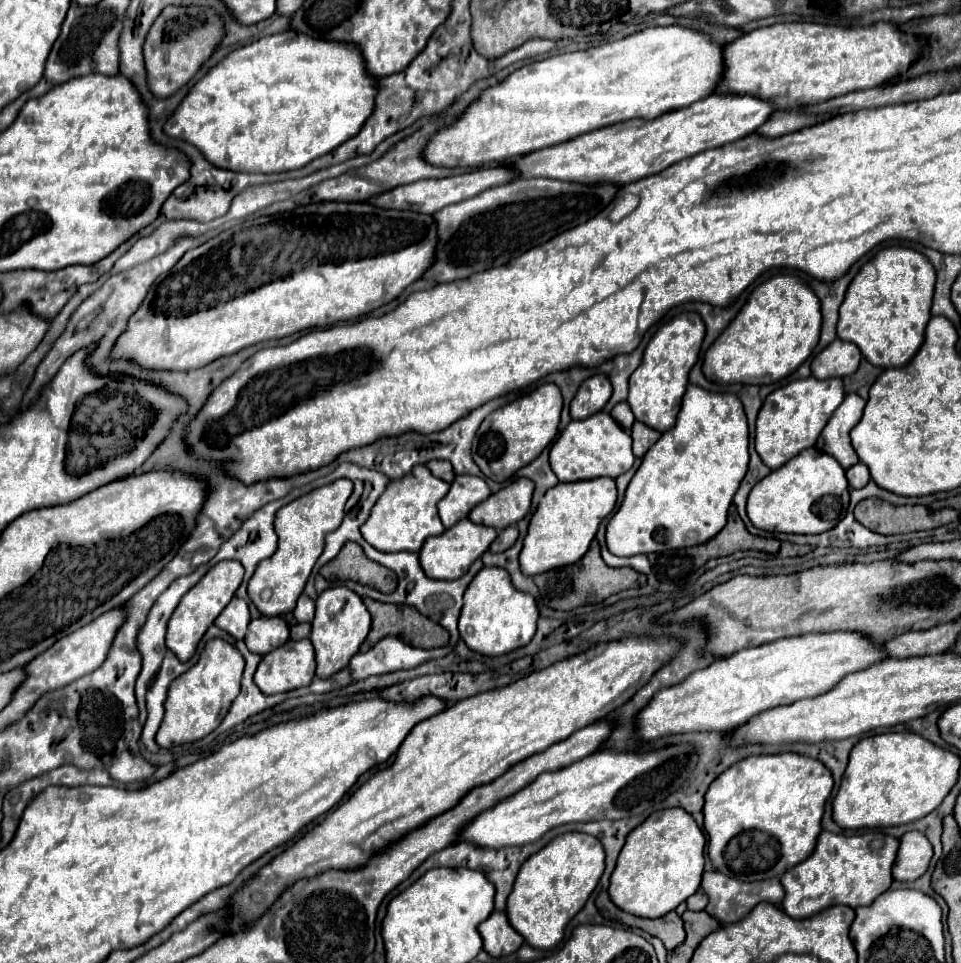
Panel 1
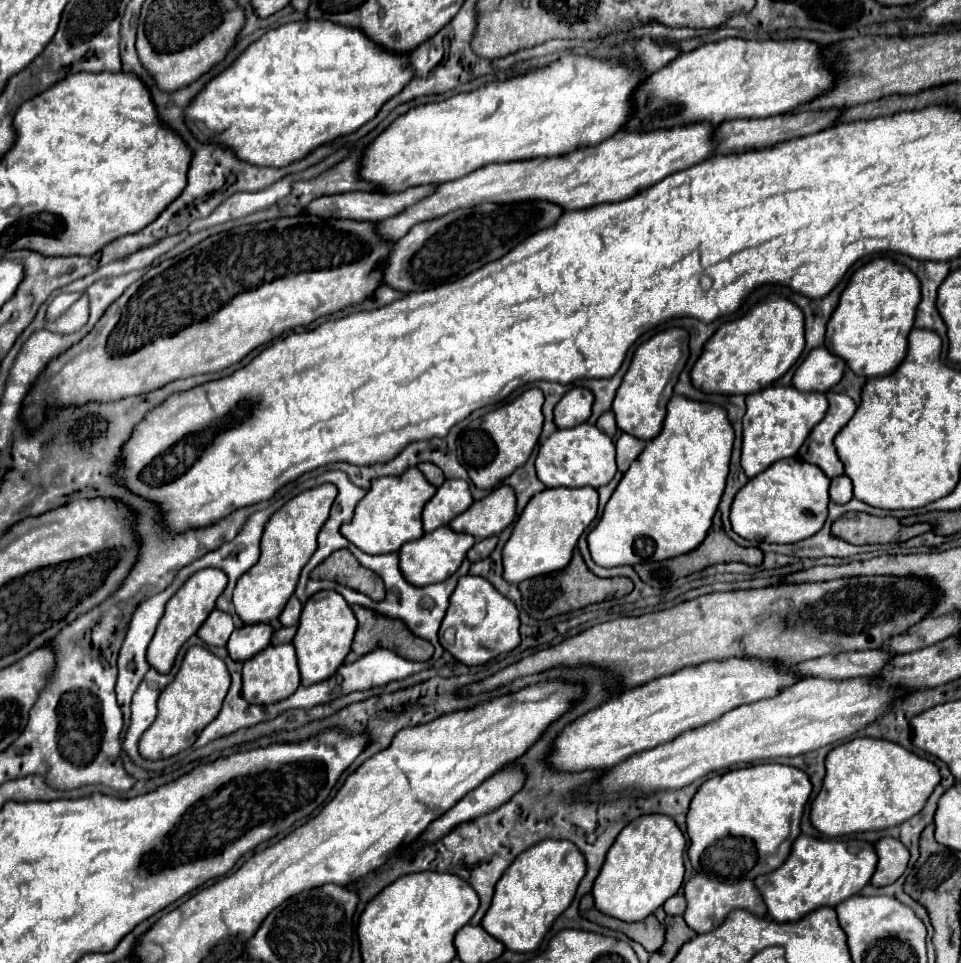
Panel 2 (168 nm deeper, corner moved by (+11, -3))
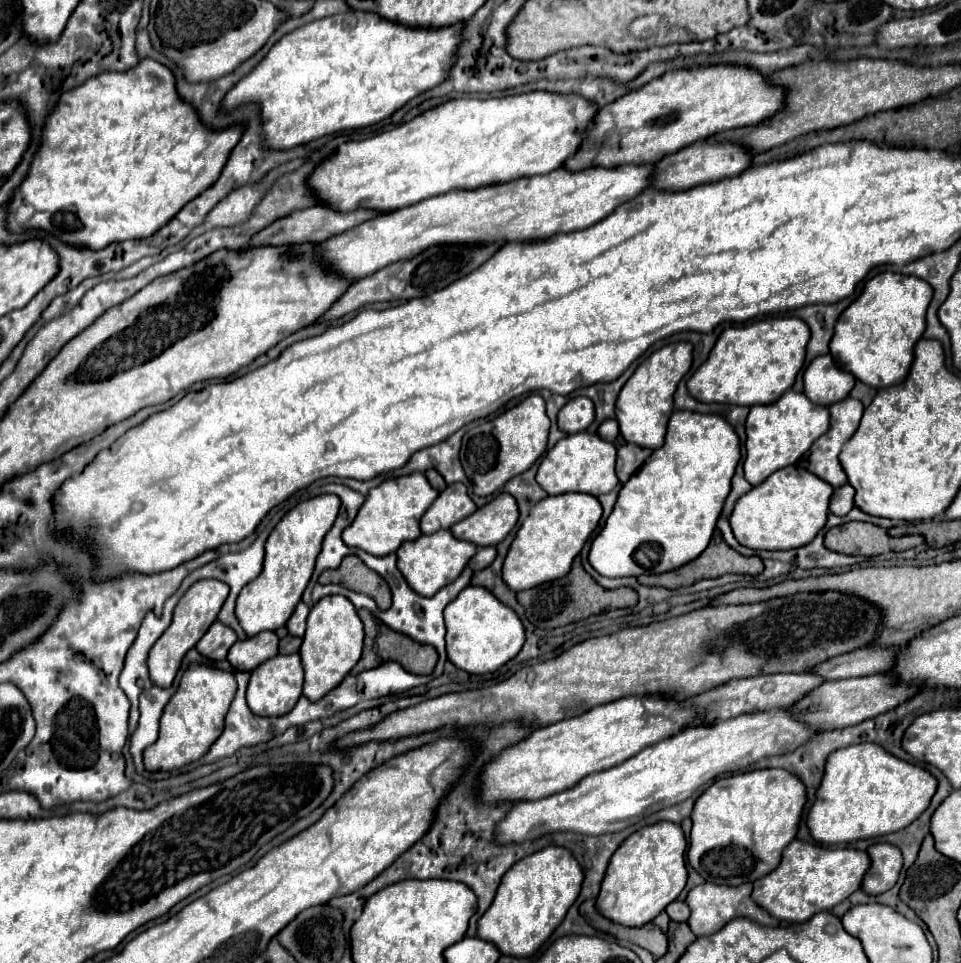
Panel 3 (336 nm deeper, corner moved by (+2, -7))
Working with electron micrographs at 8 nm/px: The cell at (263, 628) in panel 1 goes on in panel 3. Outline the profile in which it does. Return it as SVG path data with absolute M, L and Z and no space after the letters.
M259 632L247 640L237 640L231 646L227 660L237 672L251 672L277 654L277 644L279 638L275 632Z

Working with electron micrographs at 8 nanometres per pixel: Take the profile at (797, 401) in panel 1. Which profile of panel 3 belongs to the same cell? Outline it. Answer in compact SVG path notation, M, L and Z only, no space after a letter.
M787 390L777 402L773 404L757 404L751 406L747 416L747 458L745 458L745 480L751 486L761 484L767 476L773 472L795 464L809 446L825 434L829 428L829 412L825 406L813 404L805 394L799 394L795 390Z

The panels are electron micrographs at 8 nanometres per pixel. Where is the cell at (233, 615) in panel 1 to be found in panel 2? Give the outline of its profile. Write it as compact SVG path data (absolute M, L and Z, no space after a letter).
M212 610L212 614L208 616L208 620L200 626L198 636L212 646L226 646L230 634L234 630L234 622L232 616L224 610Z

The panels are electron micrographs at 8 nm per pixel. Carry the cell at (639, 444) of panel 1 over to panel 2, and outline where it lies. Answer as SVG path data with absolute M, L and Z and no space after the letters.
M620 434L618 442L616 442L616 462L618 462L618 470L620 472L626 472L632 464L632 460L636 460L636 456L644 450L644 440L640 438L634 438L630 434Z

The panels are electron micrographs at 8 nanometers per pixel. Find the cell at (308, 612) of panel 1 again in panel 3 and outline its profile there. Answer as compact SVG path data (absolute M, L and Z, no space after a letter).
M299 602L297 608L295 608L295 612L293 612L293 616L287 622L287 630L289 630L291 636L299 636L301 638L305 634L307 616L309 616L309 608L303 602Z

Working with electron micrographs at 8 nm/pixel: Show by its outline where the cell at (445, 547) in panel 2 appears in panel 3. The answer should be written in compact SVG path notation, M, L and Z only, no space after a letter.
M439 530L429 536L423 534L413 542L401 544L401 548L395 554L397 554L397 568L407 580L409 588L413 588L413 592L417 592L419 596L433 596L461 574L461 570L467 566L467 562L475 552L477 552L475 544L457 540L449 530Z

